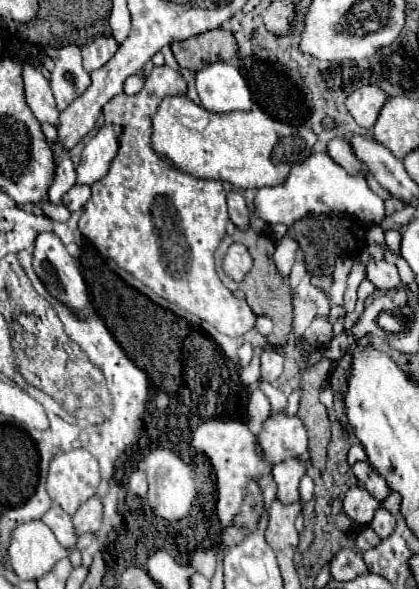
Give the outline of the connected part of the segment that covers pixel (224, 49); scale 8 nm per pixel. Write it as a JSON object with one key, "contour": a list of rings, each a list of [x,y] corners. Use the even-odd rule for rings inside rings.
{"contour":[[[210,29],[196,37],[174,41],[172,53],[180,67],[198,71],[200,67],[218,61],[228,61],[236,55],[236,41],[226,29]]]}

